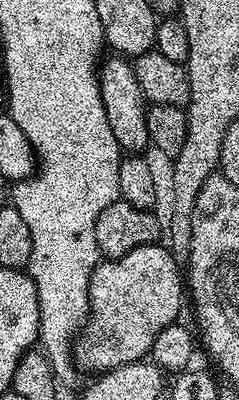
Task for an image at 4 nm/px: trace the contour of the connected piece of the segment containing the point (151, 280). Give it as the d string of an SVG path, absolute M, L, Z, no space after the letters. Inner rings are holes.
M161 243L136 246L119 260L103 259L95 264L88 286L90 317L78 333L72 359L79 369L101 374L116 366L137 364L149 357L152 342L164 326L175 323L182 312L184 272L180 261Z

